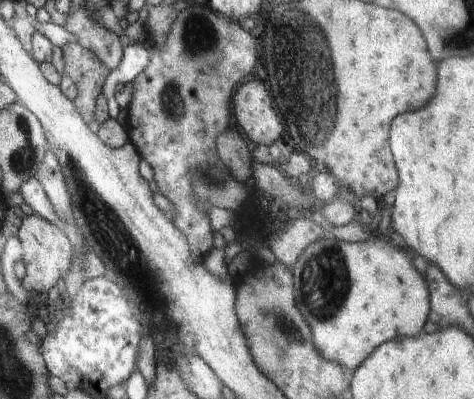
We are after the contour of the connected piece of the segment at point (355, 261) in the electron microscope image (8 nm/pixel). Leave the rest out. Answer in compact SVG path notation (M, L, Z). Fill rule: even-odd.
M382 232L377 233L371 240L366 242L358 241L357 243L348 243L335 239L329 233L322 239L310 243L298 257L294 268L294 300L296 308L301 311L301 314L305 317L305 321L309 323L311 330L313 331L313 342L317 349L320 351L324 358L338 363L340 366L346 366L348 370L356 370L370 354L376 346L388 342L388 340L394 340L396 336L420 336L422 334L422 328L424 328L424 322L426 322L426 316L428 316L428 288L424 284L424 278L418 274L418 270L412 266L412 260L396 250L394 246L390 246L390 240L382 235Z

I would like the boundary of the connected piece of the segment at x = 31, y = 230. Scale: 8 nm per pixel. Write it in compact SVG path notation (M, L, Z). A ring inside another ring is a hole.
M32 213L21 221L17 237L22 245L22 262L26 266L26 276L21 280L21 286L28 293L40 294L56 286L56 282L69 273L74 260L73 243L61 227L54 226L40 215Z

